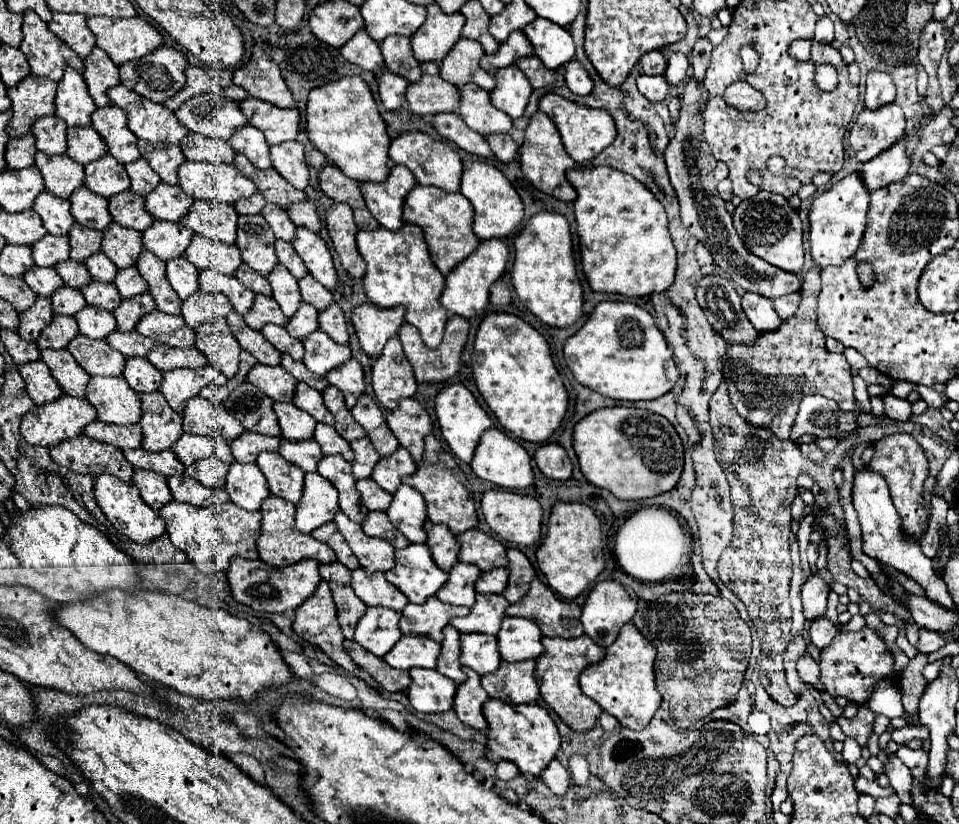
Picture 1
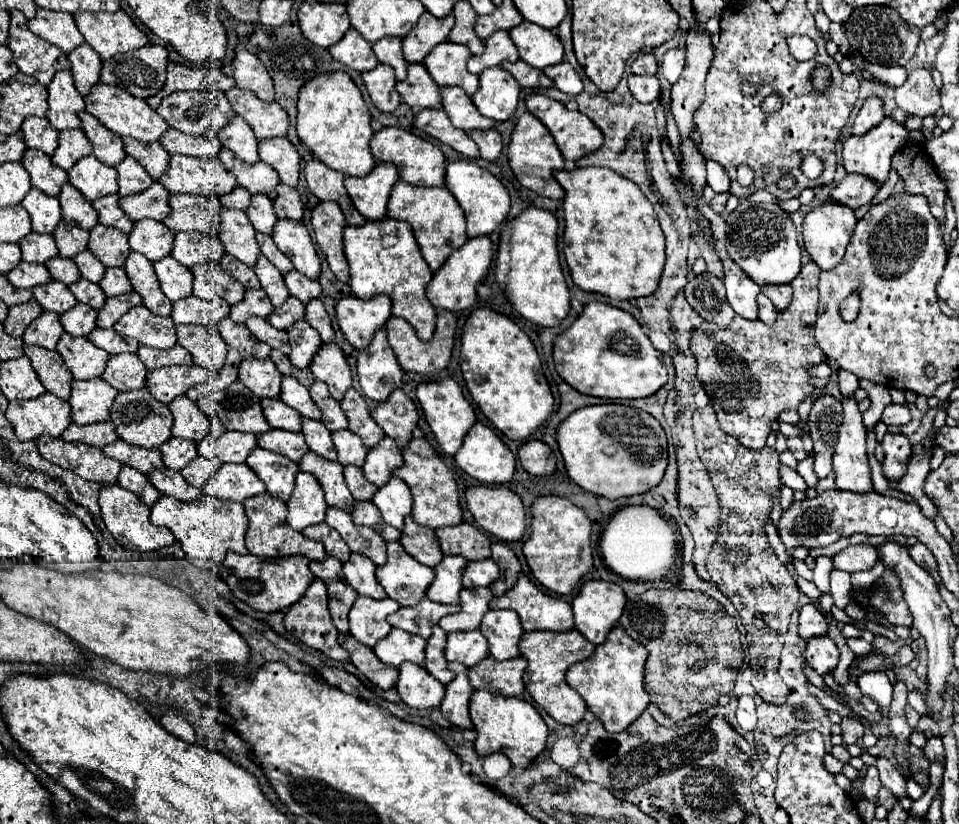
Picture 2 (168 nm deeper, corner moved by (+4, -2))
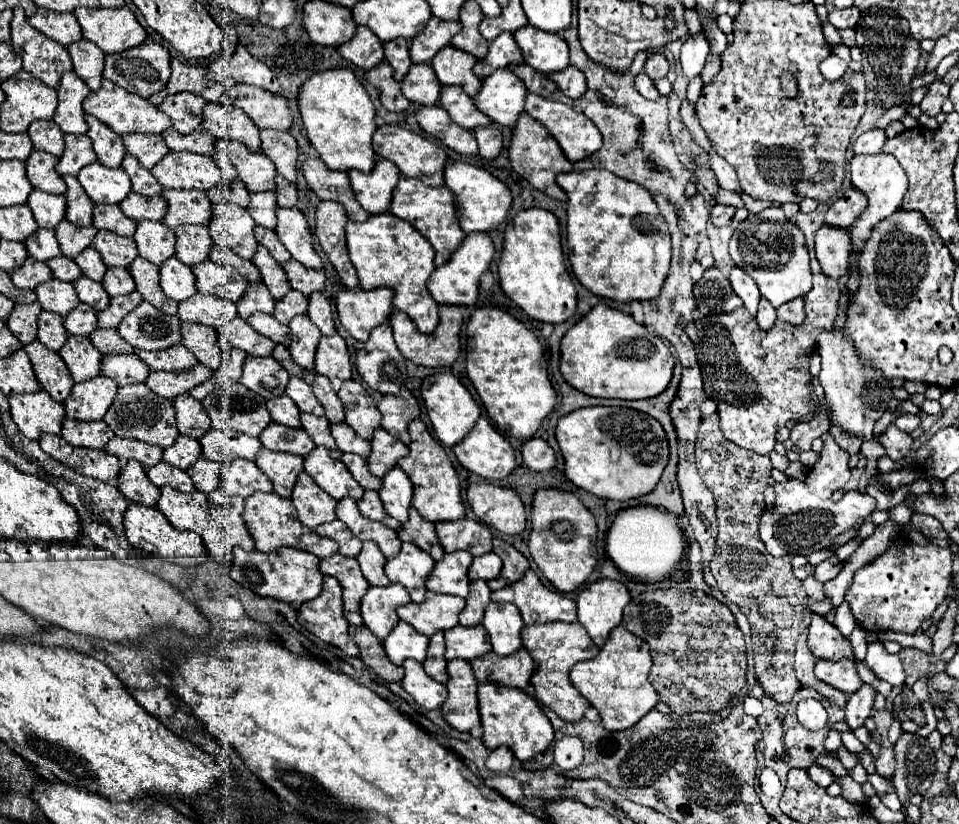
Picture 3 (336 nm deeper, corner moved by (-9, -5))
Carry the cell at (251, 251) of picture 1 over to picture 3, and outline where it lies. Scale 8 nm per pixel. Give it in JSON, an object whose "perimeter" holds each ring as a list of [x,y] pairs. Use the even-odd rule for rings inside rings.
{"perimeter":[[[223,201],[213,205],[213,215],[209,221],[209,235],[213,243],[233,249],[239,257],[251,259],[257,247],[257,239],[253,235],[253,219],[247,209]]]}

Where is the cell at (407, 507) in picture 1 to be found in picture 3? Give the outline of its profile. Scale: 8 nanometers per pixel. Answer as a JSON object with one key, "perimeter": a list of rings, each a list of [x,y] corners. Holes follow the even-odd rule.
{"perimeter":[[[393,467],[383,475],[381,483],[383,485],[379,489],[379,497],[385,511],[399,523],[405,523],[407,507],[411,505],[413,497],[413,485],[409,483],[409,477],[405,471],[401,471],[401,467]]]}

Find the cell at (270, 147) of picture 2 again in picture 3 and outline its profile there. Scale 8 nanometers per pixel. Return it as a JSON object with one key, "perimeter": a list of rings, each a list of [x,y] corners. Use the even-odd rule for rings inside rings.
{"perimeter":[[[261,131],[261,151],[275,163],[279,175],[287,181],[297,181],[297,141],[289,131]]]}

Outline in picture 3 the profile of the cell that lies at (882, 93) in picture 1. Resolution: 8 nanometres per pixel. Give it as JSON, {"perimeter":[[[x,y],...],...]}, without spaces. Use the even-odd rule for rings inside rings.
{"perimeter":[[[871,129],[867,133],[863,133],[861,137],[857,137],[857,141],[853,143],[853,153],[855,155],[877,155],[881,151],[881,143],[885,143],[885,131],[883,129]]]}

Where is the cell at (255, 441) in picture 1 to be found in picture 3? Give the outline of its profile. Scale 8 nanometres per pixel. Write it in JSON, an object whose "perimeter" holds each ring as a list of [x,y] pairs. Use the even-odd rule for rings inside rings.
{"perimeter":[[[209,429],[201,439],[201,455],[209,461],[217,463],[229,463],[233,459],[255,459],[261,441],[251,435],[243,435],[237,431],[217,431]]]}

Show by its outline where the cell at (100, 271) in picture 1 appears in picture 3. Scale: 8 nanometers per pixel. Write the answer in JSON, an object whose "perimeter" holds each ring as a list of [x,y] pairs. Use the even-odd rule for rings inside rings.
{"perimeter":[[[93,247],[83,249],[83,251],[77,255],[75,263],[81,267],[83,275],[89,277],[89,279],[93,279],[93,281],[101,281],[103,275],[105,275],[105,271],[107,271],[103,259],[99,257],[99,253],[97,253]]]}

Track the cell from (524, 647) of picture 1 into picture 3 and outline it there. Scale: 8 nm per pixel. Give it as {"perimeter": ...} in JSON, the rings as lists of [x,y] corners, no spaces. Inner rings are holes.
{"perimeter":[[[489,603],[483,617],[483,627],[489,635],[491,647],[497,655],[511,655],[521,647],[521,613],[513,603]]]}

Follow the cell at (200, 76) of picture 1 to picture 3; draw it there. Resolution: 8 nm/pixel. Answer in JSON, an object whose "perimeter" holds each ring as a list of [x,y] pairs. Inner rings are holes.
{"perimeter":[[[171,59],[171,77],[163,91],[151,95],[147,101],[151,105],[159,105],[167,95],[189,91],[195,95],[205,97],[205,101],[219,101],[219,97],[225,93],[225,87],[211,81],[207,77],[207,69],[201,65],[183,63],[179,59]]]}

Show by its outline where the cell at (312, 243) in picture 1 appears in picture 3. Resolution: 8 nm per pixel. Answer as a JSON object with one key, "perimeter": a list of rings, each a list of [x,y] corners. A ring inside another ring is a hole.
{"perimeter":[[[277,207],[275,213],[277,213],[275,233],[281,239],[281,243],[287,247],[291,257],[303,263],[305,267],[313,267],[321,271],[323,263],[321,263],[321,257],[315,253],[313,237],[309,233],[305,215],[297,207],[289,207],[289,209]]]}

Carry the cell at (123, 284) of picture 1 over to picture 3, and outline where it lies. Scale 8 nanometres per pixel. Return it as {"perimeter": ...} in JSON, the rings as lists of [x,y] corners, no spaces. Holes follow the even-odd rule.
{"perimeter":[[[109,267],[101,285],[109,293],[109,297],[127,295],[135,289],[135,283],[133,283],[133,277],[129,275],[129,269],[121,269],[121,267]]]}

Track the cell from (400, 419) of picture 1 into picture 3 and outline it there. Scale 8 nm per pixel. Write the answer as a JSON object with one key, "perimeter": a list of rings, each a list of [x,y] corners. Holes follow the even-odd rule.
{"perimeter":[[[401,387],[399,395],[385,395],[385,397],[381,397],[381,401],[377,403],[377,409],[383,415],[381,427],[407,445],[409,443],[407,425],[409,425],[409,421],[413,417],[419,415],[419,403],[411,395],[411,391],[407,387]]]}

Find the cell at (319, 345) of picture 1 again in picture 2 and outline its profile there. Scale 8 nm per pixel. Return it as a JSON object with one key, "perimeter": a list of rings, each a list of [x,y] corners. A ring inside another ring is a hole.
{"perimeter":[[[300,322],[288,330],[288,336],[290,336],[290,346],[292,346],[292,354],[288,356],[290,362],[296,368],[310,368],[314,356],[324,344],[318,332],[308,322]]]}

